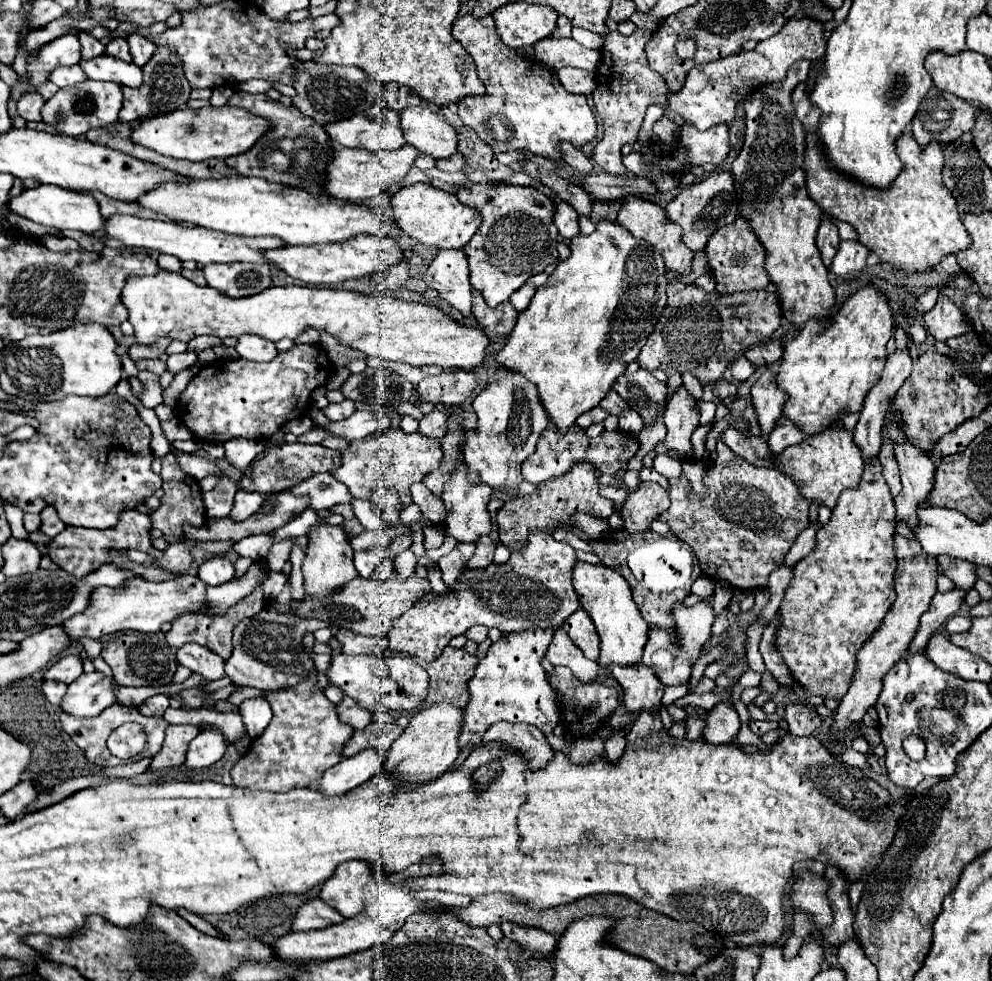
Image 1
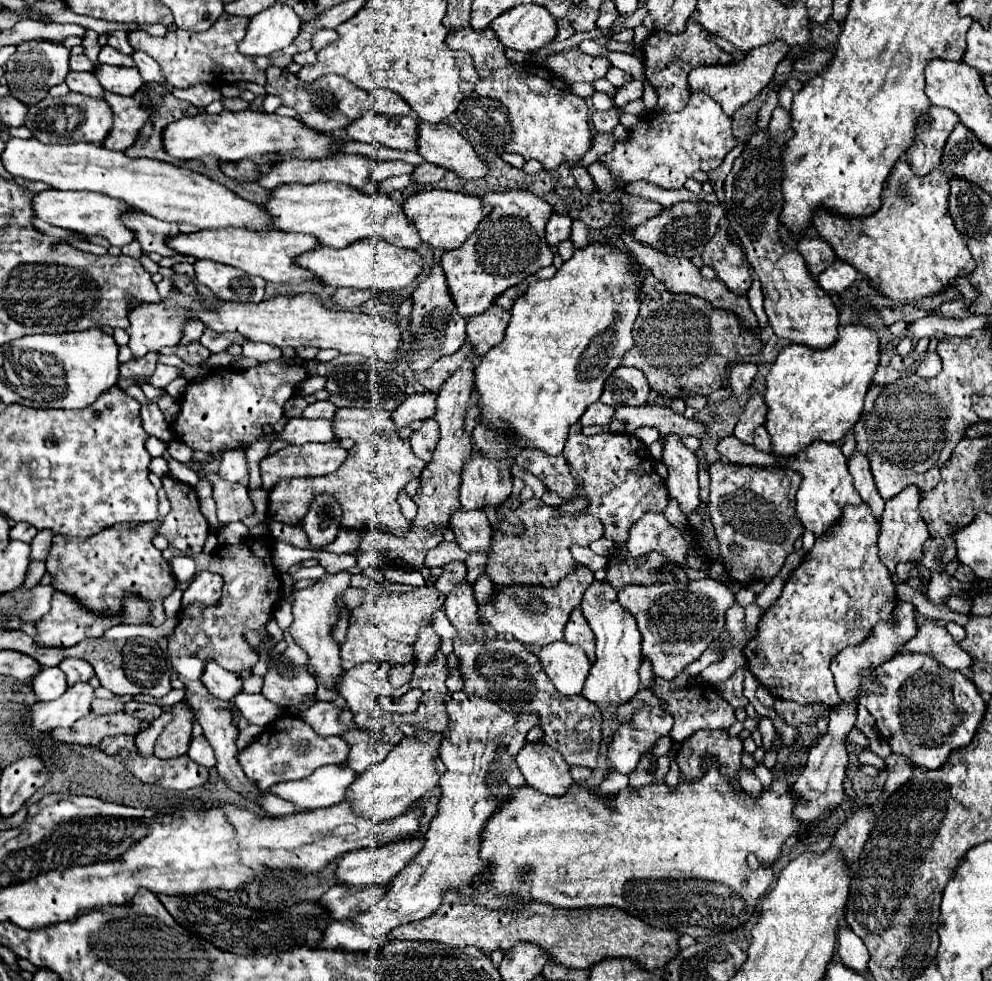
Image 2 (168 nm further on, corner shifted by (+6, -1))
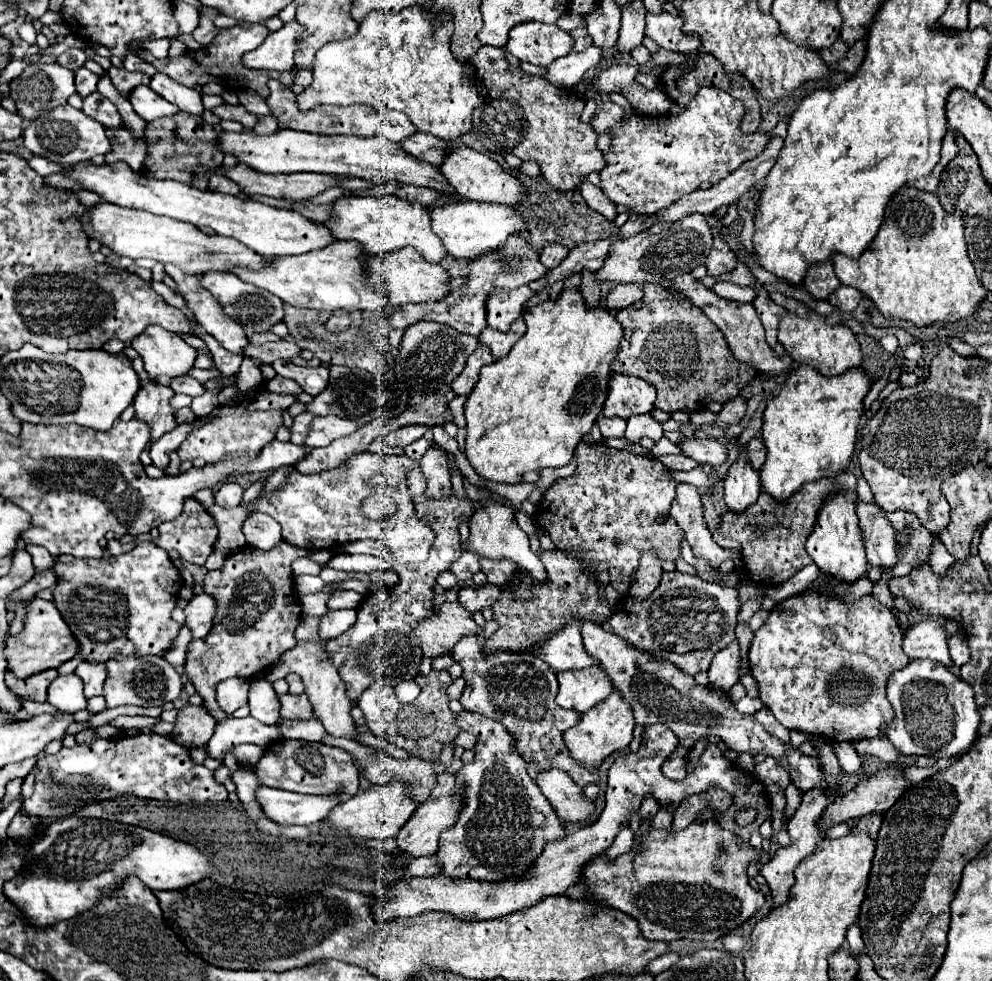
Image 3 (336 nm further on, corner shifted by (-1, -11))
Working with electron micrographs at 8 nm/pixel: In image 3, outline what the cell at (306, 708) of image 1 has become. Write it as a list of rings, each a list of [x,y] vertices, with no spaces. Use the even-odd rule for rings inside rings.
[[[278,740],[270,744],[254,766],[254,774],[264,786],[300,792],[300,794],[350,794],[358,792],[358,768],[352,756],[342,748],[314,744],[306,740]]]

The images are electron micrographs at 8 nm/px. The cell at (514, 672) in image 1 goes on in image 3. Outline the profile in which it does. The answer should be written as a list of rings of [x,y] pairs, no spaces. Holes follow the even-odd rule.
[[[470,710],[454,714],[454,724],[474,734],[476,744],[472,748],[474,760],[456,772],[456,794],[460,794],[462,808],[454,826],[440,836],[436,852],[440,872],[446,878],[488,882],[520,876],[548,842],[566,836],[564,826],[536,782],[528,776],[528,764],[518,756],[514,738],[502,724]]]

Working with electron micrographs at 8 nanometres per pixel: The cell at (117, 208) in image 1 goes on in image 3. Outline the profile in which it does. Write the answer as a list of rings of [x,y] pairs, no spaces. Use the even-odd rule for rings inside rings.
[[[166,264],[164,270],[178,282],[178,294],[186,300],[188,308],[194,312],[194,318],[204,326],[204,330],[226,350],[242,354],[242,348],[248,346],[244,328],[230,320],[230,316],[222,312],[218,300],[214,300],[214,296],[202,288],[202,276],[188,276],[180,268],[174,268],[174,264]]]

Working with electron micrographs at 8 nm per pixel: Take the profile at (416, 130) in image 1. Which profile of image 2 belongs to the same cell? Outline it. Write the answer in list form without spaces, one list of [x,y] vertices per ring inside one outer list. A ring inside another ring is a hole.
[[[419,122],[419,150],[425,162],[455,172],[465,180],[479,180],[487,176],[489,164],[473,150],[473,146],[445,122]]]

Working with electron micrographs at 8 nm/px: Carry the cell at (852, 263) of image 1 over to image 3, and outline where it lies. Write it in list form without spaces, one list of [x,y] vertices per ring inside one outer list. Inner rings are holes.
[[[840,286],[838,288],[838,292],[834,292],[834,296],[830,296],[830,304],[832,306],[836,306],[836,308],[840,308],[840,310],[844,310],[844,312],[852,312],[858,304],[860,304],[860,300],[862,300],[862,294],[858,292],[858,288],[854,288],[854,286]]]

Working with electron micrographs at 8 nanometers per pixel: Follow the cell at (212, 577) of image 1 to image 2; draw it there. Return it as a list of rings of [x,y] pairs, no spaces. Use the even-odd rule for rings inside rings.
[[[201,572],[197,574],[189,588],[183,592],[183,606],[189,604],[197,604],[197,606],[213,606],[219,602],[221,598],[221,586],[223,586],[223,578],[219,578],[219,574],[211,574],[211,572]]]

